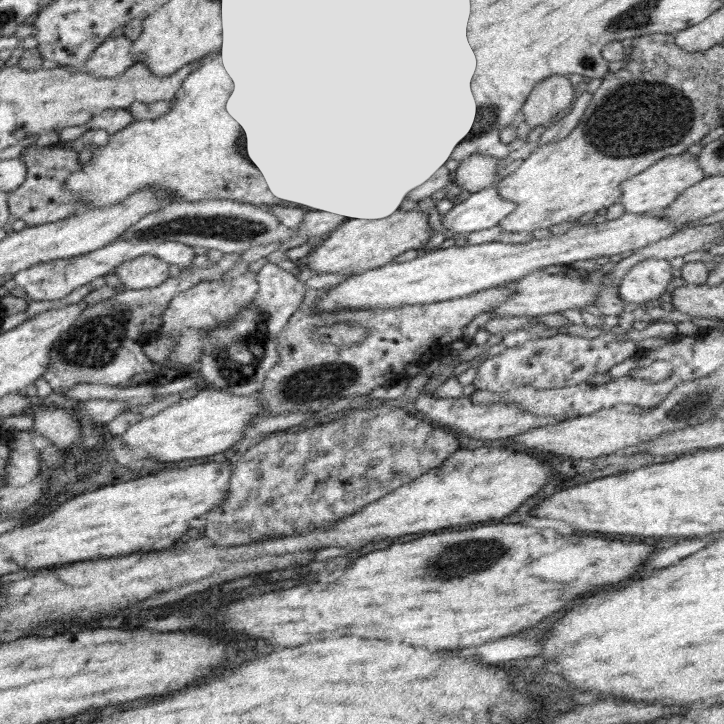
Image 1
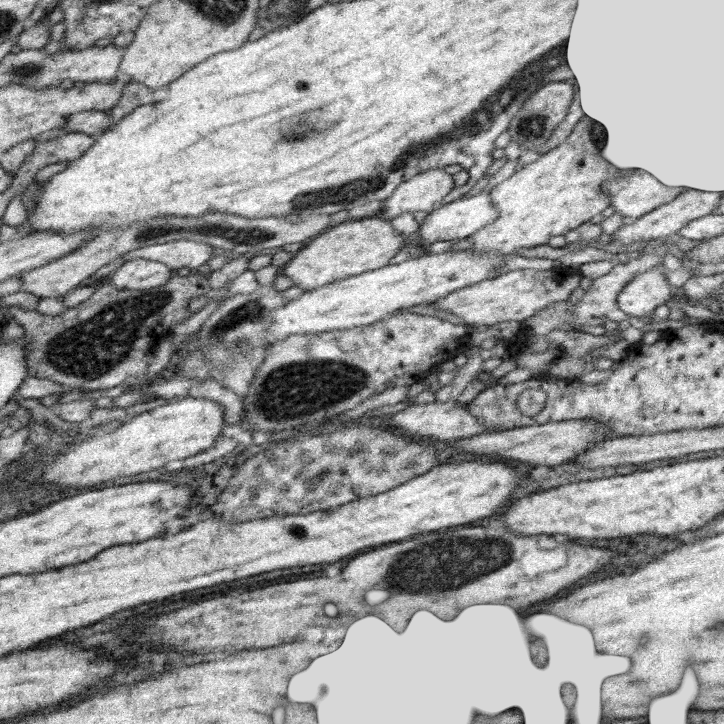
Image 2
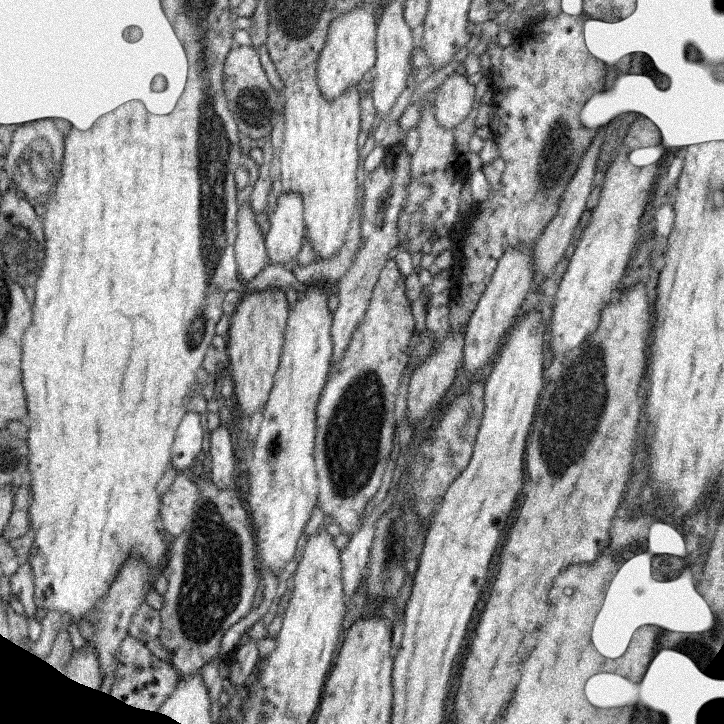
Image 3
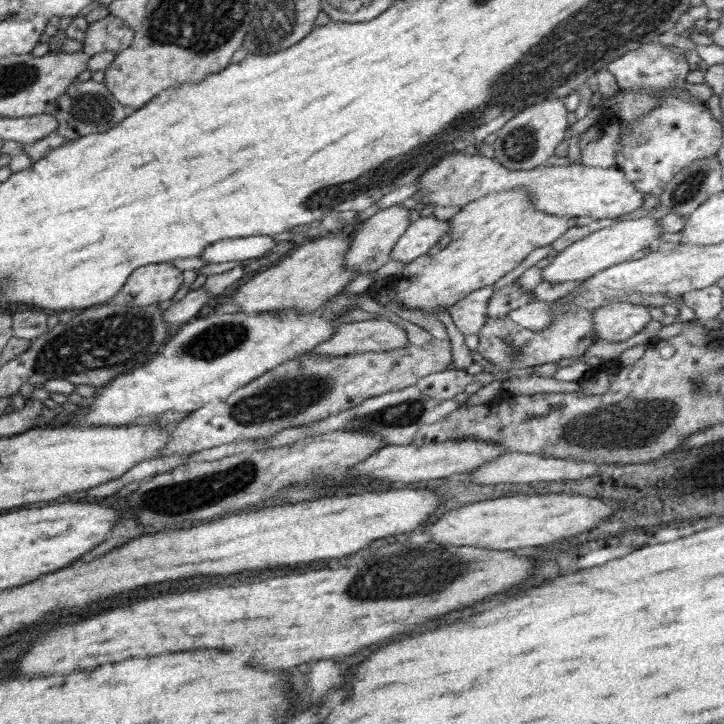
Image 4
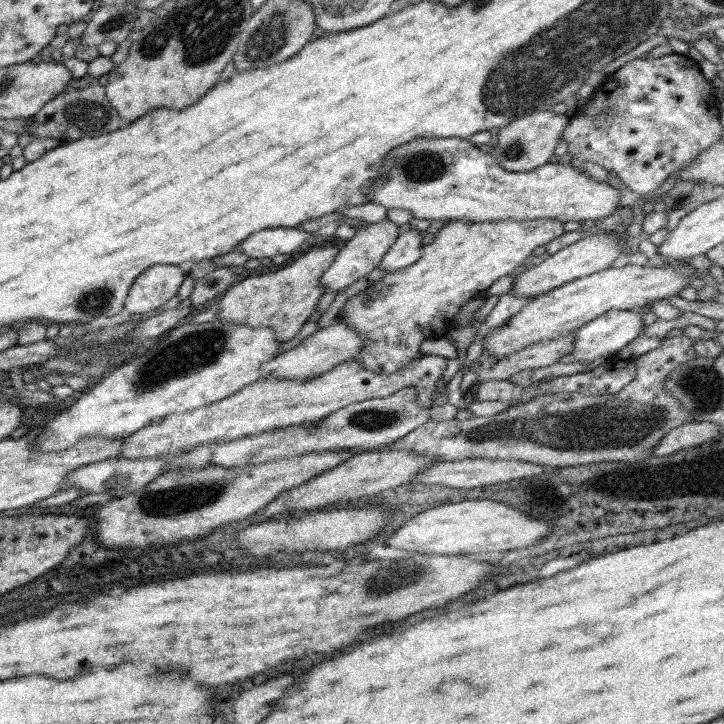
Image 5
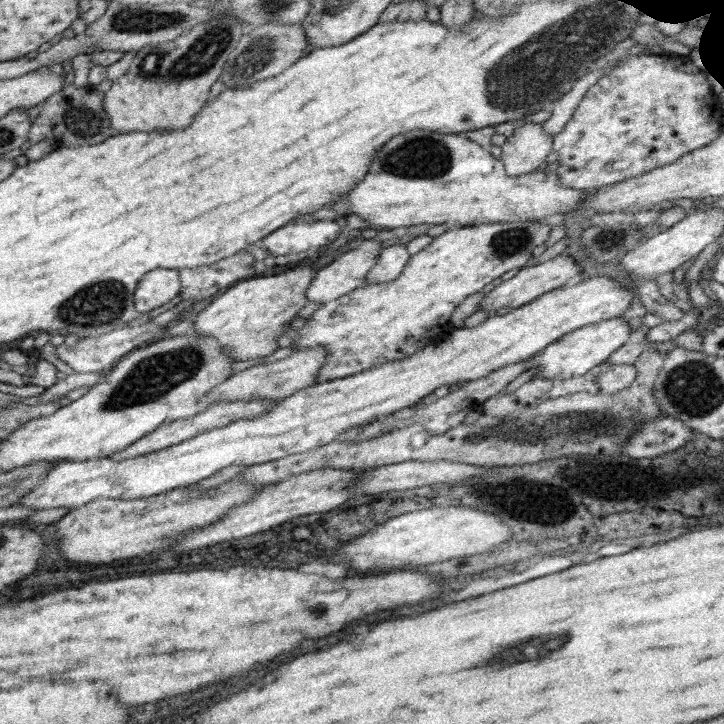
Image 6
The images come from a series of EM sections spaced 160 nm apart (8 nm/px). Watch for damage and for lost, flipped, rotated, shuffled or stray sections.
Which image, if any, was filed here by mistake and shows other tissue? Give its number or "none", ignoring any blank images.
none

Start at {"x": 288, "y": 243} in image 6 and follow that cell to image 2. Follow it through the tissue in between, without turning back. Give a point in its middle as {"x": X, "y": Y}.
{"x": 181, "y": 255}

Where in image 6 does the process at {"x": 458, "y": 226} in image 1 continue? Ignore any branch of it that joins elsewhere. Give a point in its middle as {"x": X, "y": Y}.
{"x": 393, "y": 258}

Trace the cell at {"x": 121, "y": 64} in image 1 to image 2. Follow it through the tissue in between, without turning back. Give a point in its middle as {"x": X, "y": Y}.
{"x": 32, "y": 68}

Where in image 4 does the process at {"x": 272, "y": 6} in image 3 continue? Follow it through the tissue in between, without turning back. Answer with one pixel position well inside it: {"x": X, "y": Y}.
{"x": 491, "y": 237}

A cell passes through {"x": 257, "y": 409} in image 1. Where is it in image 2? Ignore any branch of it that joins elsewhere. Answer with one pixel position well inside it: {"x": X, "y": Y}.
{"x": 182, "y": 428}

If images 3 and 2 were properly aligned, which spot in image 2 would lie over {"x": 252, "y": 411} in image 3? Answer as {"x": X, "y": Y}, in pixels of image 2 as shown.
{"x": 263, "y": 293}

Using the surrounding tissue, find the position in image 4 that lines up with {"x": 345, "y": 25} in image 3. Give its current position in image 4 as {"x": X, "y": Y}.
{"x": 642, "y": 173}

